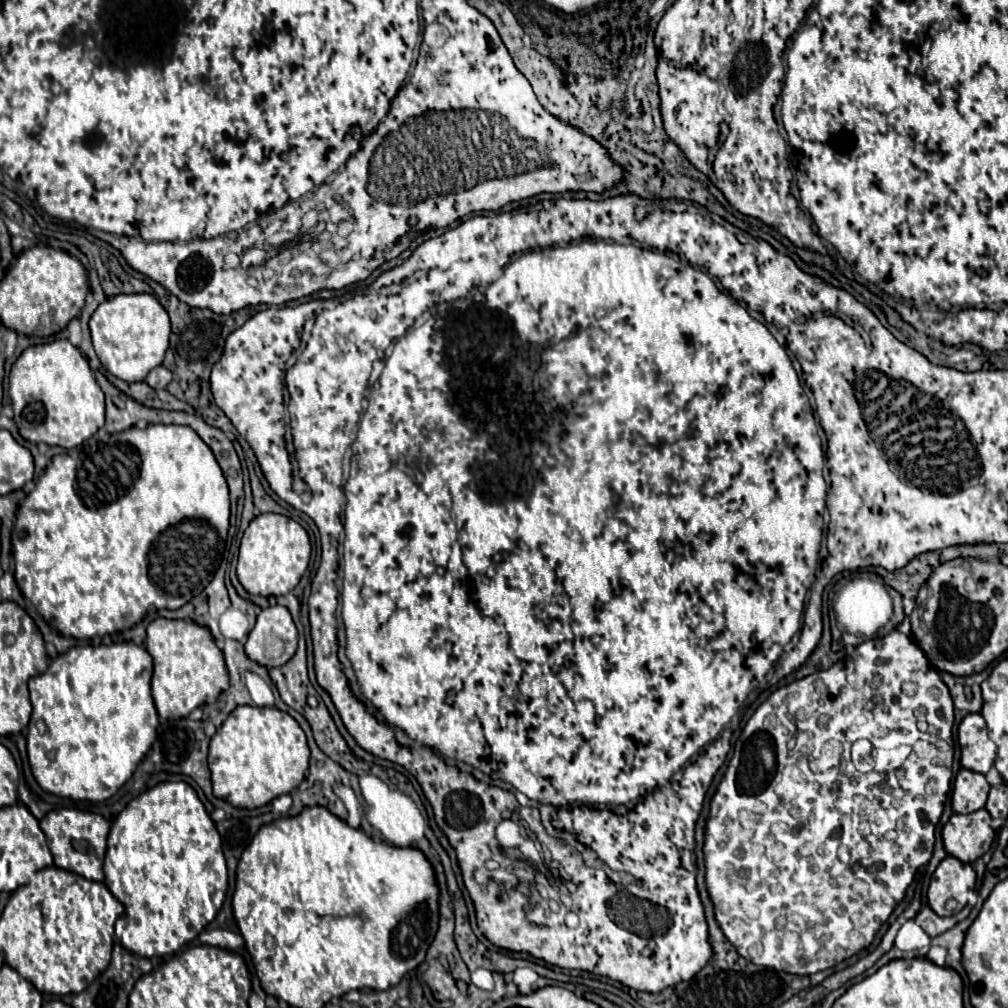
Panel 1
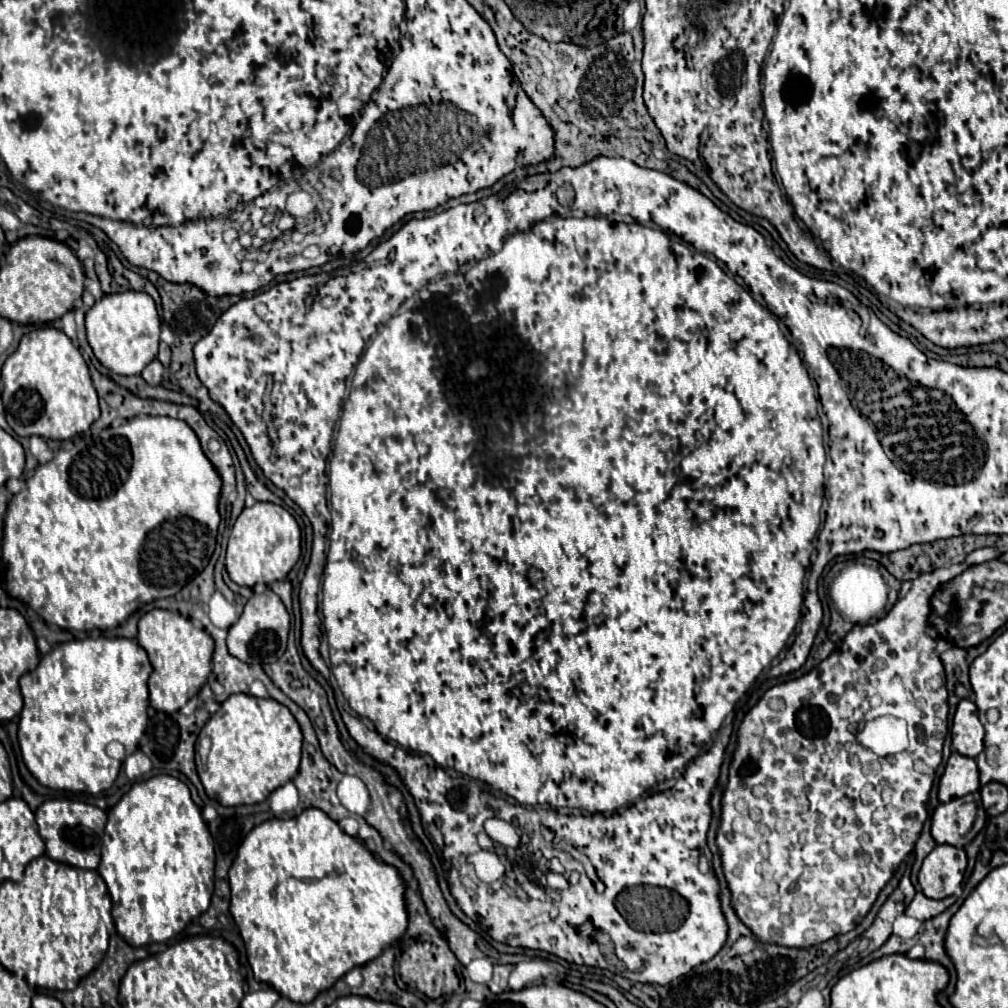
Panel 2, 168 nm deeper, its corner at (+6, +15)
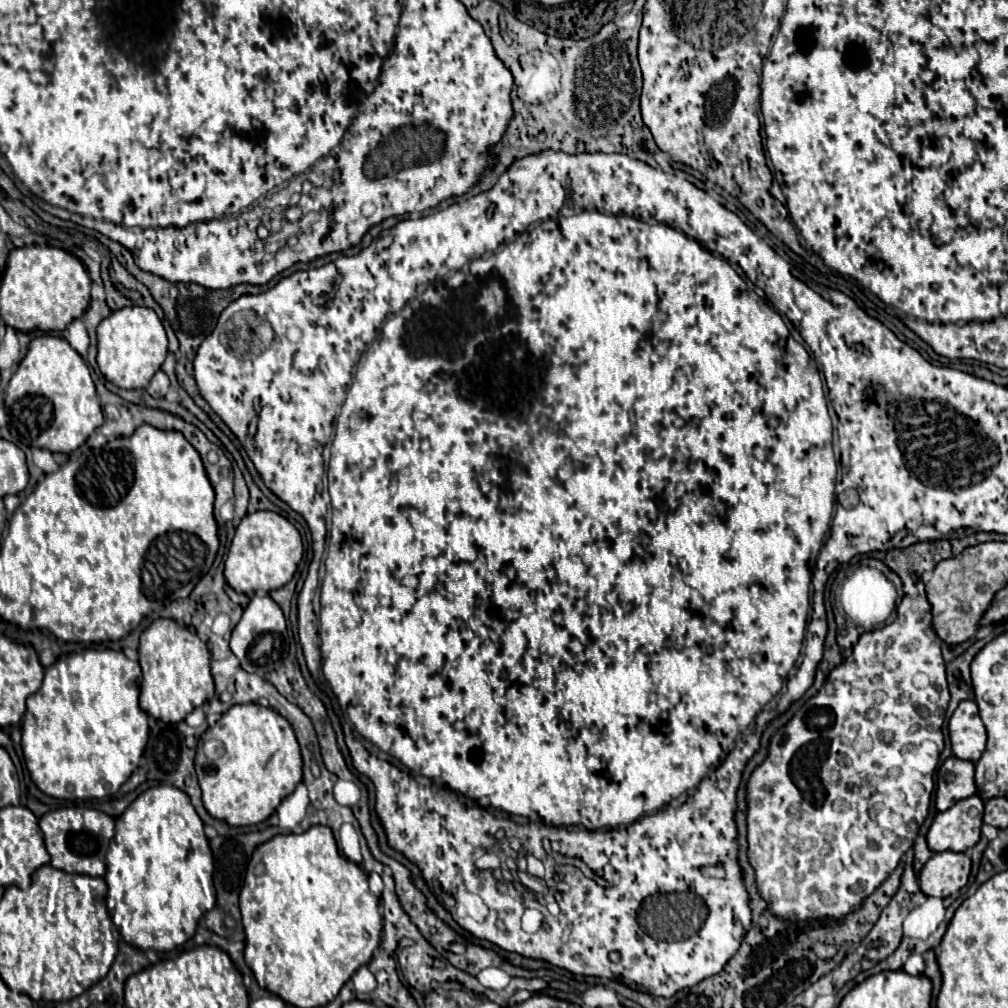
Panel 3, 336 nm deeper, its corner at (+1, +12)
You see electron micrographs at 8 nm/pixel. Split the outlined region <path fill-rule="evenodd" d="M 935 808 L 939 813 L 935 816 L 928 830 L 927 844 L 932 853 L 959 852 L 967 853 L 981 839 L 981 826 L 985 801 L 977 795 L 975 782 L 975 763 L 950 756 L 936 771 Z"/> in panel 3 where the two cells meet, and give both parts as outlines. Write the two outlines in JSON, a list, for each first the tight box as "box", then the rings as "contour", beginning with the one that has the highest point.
[{"box":[935,756,977,812],"contour":[[[950,756],[936,771],[935,808],[944,812],[959,800],[977,795],[975,763]]]},{"box":[928,795,985,853],"contour":[[[974,795],[939,812],[928,830],[928,848],[932,853],[967,853],[981,839],[984,809],[985,801]]]}]

